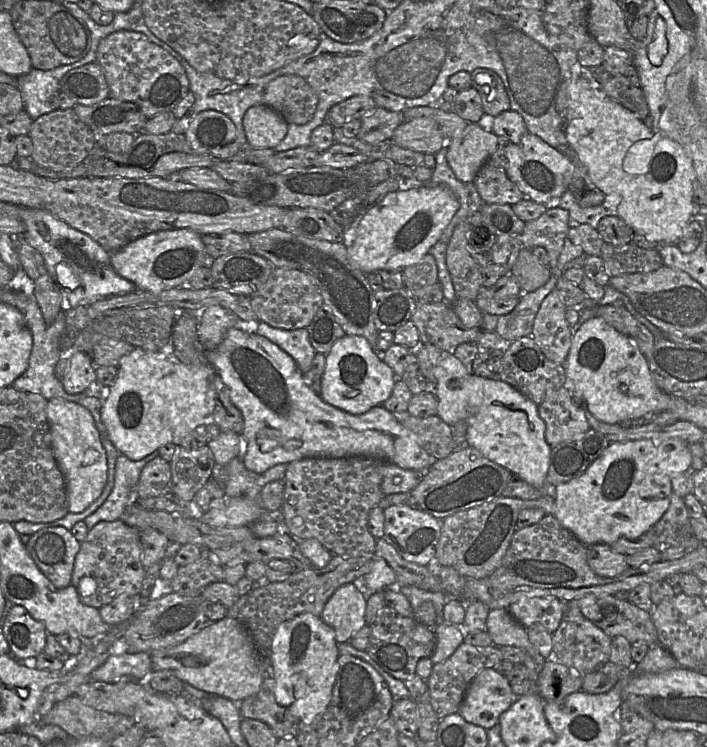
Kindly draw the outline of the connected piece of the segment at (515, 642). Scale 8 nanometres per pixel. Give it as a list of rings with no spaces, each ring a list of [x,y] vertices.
[[[507,609],[490,610],[487,616],[486,630],[493,641],[492,644],[497,647],[516,646],[526,650],[541,669],[548,659],[533,647],[529,641],[526,628]]]

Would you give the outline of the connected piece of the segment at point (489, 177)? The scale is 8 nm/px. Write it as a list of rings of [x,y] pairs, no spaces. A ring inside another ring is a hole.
[[[499,138],[497,149],[486,160],[475,178],[474,183],[485,204],[514,205],[525,198],[507,175],[505,148],[509,143],[509,140]]]

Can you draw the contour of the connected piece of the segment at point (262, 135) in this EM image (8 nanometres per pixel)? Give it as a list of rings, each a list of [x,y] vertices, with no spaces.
[[[256,105],[245,112],[243,128],[251,147],[273,149],[285,138],[288,123],[274,109]]]

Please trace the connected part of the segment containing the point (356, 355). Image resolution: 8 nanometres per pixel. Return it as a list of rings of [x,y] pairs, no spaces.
[[[345,335],[326,355],[321,381],[321,399],[352,415],[361,415],[383,403],[391,396],[396,380],[393,370],[382,360],[382,355],[362,336]]]

